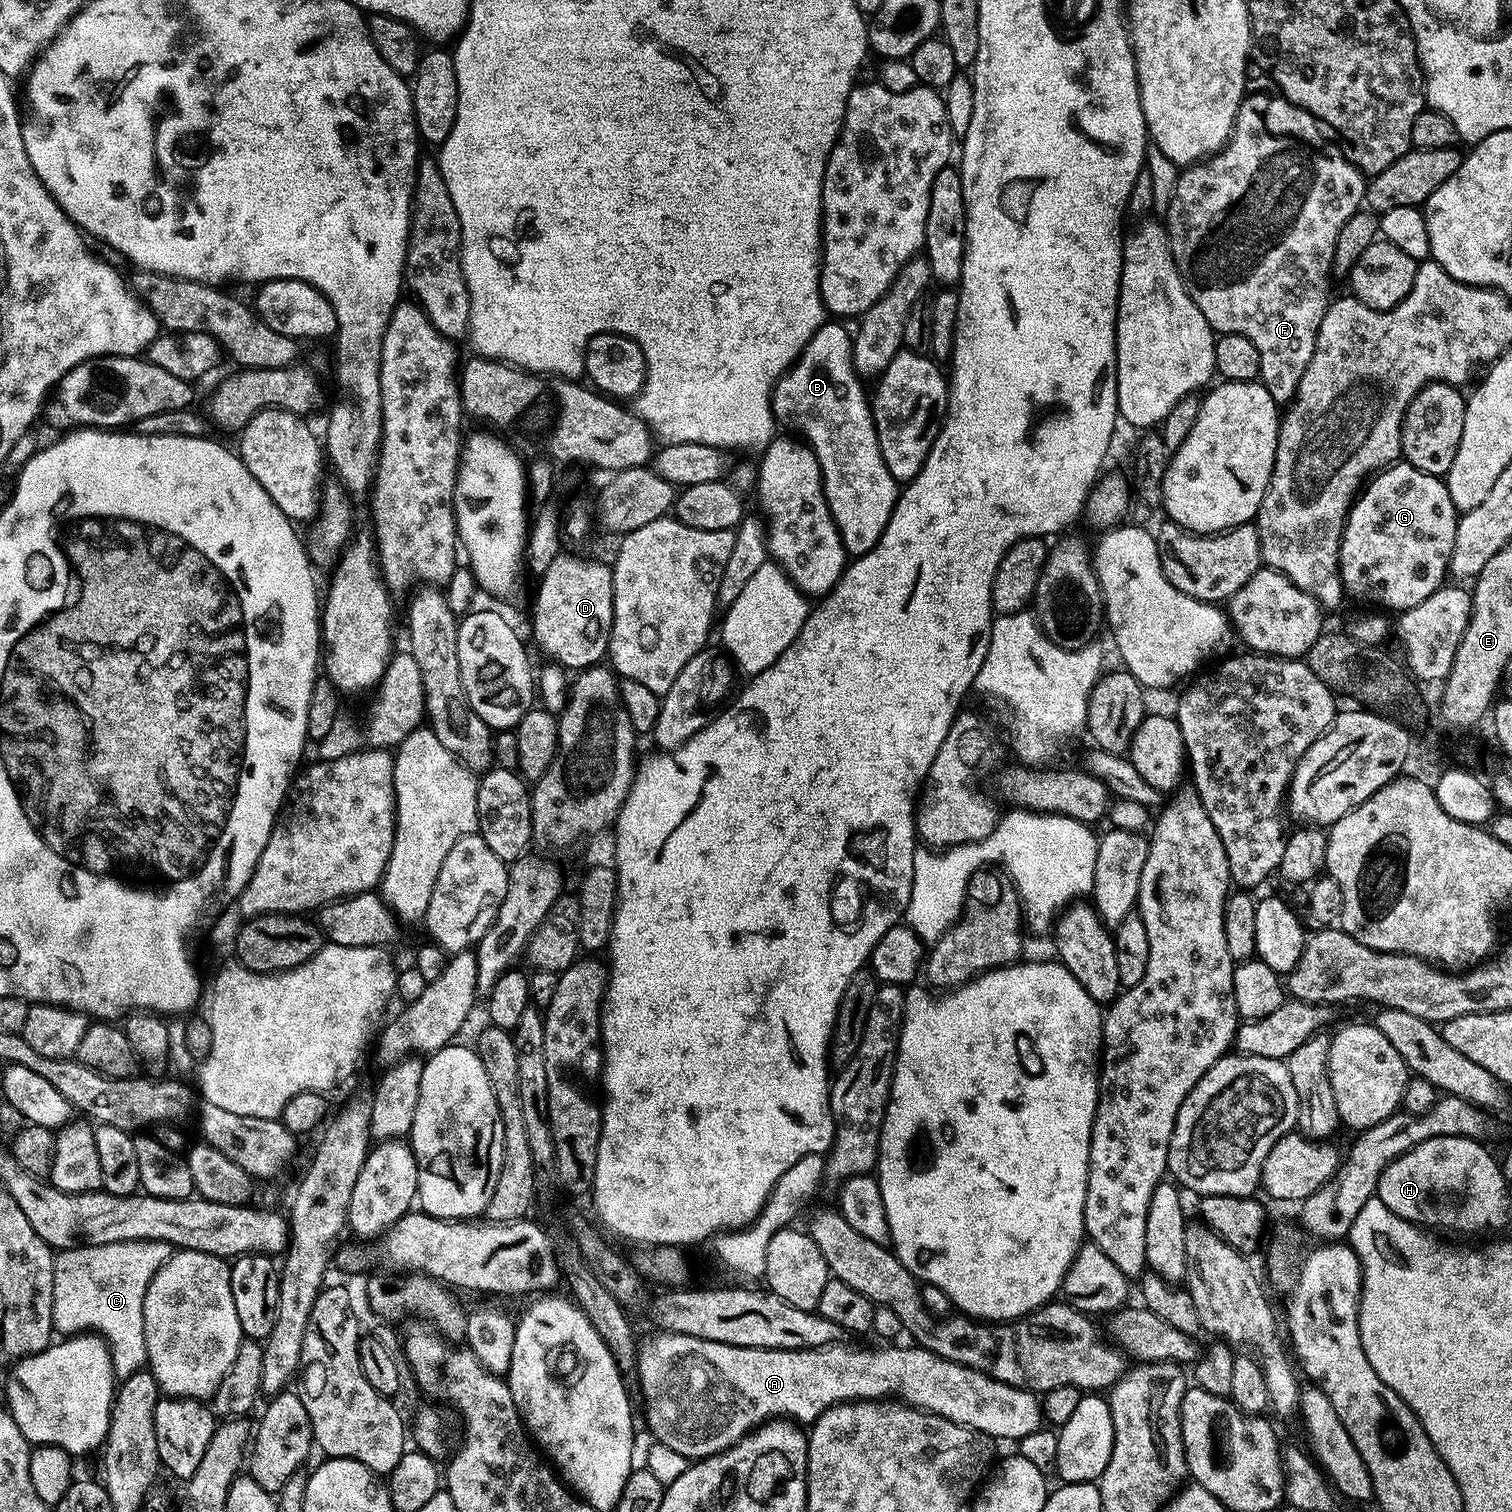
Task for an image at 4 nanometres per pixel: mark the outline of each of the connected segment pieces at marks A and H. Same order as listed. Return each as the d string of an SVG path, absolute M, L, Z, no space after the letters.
M657 1331L648 1341L639 1345L637 1354L637 1366L634 1378L640 1383L640 1396L644 1399L644 1420L652 1431L651 1439L662 1446L668 1446L678 1454L685 1457L689 1462L704 1460L707 1456L718 1454L730 1446L734 1446L743 1436L748 1435L753 1428L777 1418L793 1421L801 1426L811 1426L827 1408L833 1408L836 1404L851 1404L854 1400L884 1400L891 1398L901 1404L907 1404L909 1408L919 1408L921 1412L932 1412L936 1416L946 1418L950 1422L960 1424L964 1428L972 1428L975 1432L982 1432L997 1441L1012 1440L1019 1442L1026 1434L1034 1434L1045 1423L1044 1412L1040 1409L1041 1397L1034 1392L1027 1392L1021 1388L1010 1386L1006 1382L998 1382L978 1370L970 1370L958 1362L950 1362L933 1352L927 1352L925 1348L911 1346L912 1348L892 1348L896 1346L880 1346L884 1348L844 1348L843 1343L829 1344L826 1348L803 1348L802 1350L778 1350L777 1348L747 1348L746 1346L730 1346L722 1342L710 1342L702 1338L690 1338L686 1334L674 1334L673 1332Z
M1432 1136L1426 1142L1422 1142L1418 1146L1414 1146L1406 1154L1402 1154L1394 1162L1390 1162L1390 1166L1386 1166L1386 1170L1382 1170L1380 1181L1376 1187L1376 1195L1380 1197L1380 1201L1386 1205L1391 1212L1398 1214L1398 1218L1402 1218L1411 1224L1419 1224L1425 1230L1436 1230L1432 1228L1449 1228L1452 1232L1465 1232L1466 1235L1472 1236L1475 1232L1496 1232L1499 1228L1504 1228L1508 1224L1508 1191L1510 1185L1504 1180L1504 1169L1496 1160L1487 1152L1485 1145L1478 1140L1471 1140L1465 1136Z

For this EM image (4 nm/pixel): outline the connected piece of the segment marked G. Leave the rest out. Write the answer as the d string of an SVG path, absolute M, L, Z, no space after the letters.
M1397 462L1389 464L1387 468L1380 469L1365 483L1360 489L1355 500L1352 501L1352 509L1348 511L1348 520L1344 523L1344 533L1340 539L1340 577L1344 583L1345 593L1356 600L1361 600L1364 604L1381 604L1384 608L1393 608L1396 614L1401 614L1409 608L1418 606L1420 602L1426 601L1435 591L1445 583L1450 572L1452 562L1452 551L1454 550L1454 538L1456 537L1456 522L1458 513L1447 490L1445 481L1439 476L1431 476L1422 470L1418 470L1414 465L1407 462Z

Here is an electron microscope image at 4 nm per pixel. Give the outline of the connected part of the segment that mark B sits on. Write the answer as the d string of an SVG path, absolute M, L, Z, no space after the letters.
M825 322L810 338L810 342L796 359L796 363L780 377L772 391L772 413L781 425L789 424L797 428L813 454L818 458L818 466L824 483L824 497L830 506L830 514L840 531L840 537L849 557L866 554L879 542L890 514L896 505L898 482L886 470L882 462L882 450L878 446L878 434L872 417L872 405L869 393L864 393L861 377L856 375L852 361L852 341L850 332L840 322Z

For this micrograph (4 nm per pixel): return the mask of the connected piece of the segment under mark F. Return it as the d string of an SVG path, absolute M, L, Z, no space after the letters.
M1256 92L1245 95L1240 103L1240 109L1236 115L1236 125L1232 127L1232 134L1227 144L1215 156L1185 167L1180 172L1180 177L1174 190L1174 198L1167 209L1166 227L1168 240L1172 243L1172 257L1176 259L1176 268L1180 271L1180 277L1184 279L1186 290L1190 298L1202 310L1206 322L1210 322L1213 332L1217 334L1242 334L1258 346L1260 355L1259 383L1274 398L1278 406L1287 406L1296 399L1296 391L1302 382L1302 374L1306 374L1306 366L1310 366L1310 358L1314 354L1314 346L1318 338L1318 330L1322 326L1322 318L1326 314L1332 292L1332 280L1334 273L1334 242L1338 242L1338 230L1342 230L1346 218L1350 214L1361 211L1366 200L1366 176L1359 168L1355 168L1345 157L1339 143L1332 144L1328 152L1320 141L1318 133L1312 129L1313 117L1302 111L1297 104L1292 104L1286 97L1273 94L1267 96L1264 92Z

